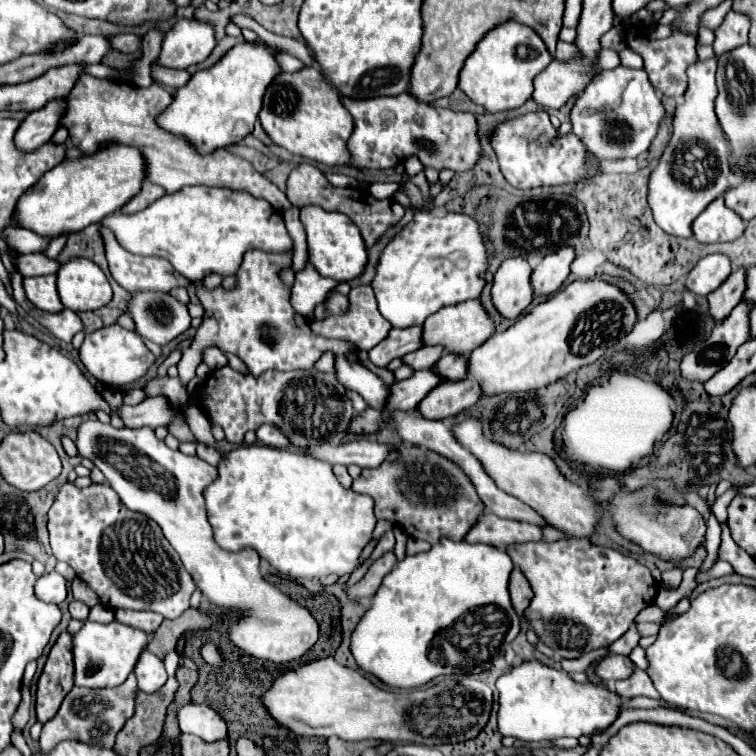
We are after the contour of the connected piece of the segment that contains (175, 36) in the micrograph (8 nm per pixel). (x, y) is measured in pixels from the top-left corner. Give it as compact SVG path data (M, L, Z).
M178 20L174 28L164 36L162 50L156 64L162 68L182 70L200 60L206 60L216 46L214 30L200 20Z

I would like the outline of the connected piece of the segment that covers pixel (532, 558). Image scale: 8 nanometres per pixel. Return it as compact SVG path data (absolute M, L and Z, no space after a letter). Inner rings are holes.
M538 540L536 544L504 550L534 590L524 618L540 642L550 646L560 658L580 658L620 638L628 632L638 612L654 604L658 592L658 584L644 564L618 550L596 546L590 540Z

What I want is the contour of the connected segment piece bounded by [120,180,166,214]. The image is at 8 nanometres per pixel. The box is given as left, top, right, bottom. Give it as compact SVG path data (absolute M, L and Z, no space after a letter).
M144 180L142 190L140 190L132 200L128 200L128 202L120 208L120 214L134 214L134 212L140 212L140 210L144 210L146 206L150 206L154 200L158 200L158 198L164 196L164 194L166 194L164 188L158 188L156 184Z

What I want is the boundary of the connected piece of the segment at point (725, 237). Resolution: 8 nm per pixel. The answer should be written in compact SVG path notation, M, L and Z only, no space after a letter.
M716 198L708 204L708 208L694 220L692 234L702 244L730 242L742 236L746 222L732 210L726 208L724 198Z

